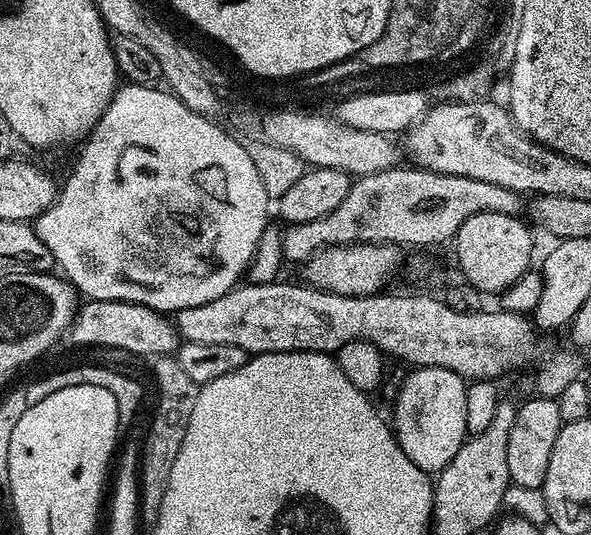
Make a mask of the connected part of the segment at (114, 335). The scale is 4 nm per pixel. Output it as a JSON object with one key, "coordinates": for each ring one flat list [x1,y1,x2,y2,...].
{"coordinates":[[97,299,79,304,70,328,71,335,80,347,117,347,132,355,150,355,149,357,171,356,182,342,180,334,176,332,175,322,167,314,146,305]]}

